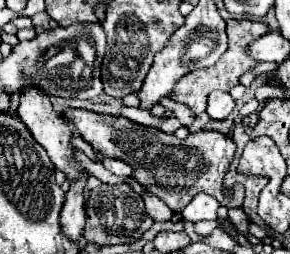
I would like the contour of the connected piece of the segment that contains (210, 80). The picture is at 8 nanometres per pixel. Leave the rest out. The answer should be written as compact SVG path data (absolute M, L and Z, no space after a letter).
M228 19L228 49L226 53L212 65L212 67L206 67L206 69L196 69L188 75L184 75L176 85L174 85L174 91L172 91L172 99L174 101L180 101L180 103L186 103L192 111L200 113L206 109L206 97L210 91L214 89L220 89L220 91L230 91L232 87L236 87L240 83L240 77L248 71L252 71L258 61L252 61L252 57L248 57L248 45L256 39L256 37L262 37L264 33L268 31L268 25L266 23L260 23L260 21L248 21L248 19Z

